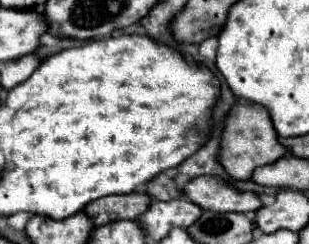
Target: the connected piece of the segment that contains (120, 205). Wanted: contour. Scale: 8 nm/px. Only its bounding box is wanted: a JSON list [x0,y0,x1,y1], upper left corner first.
[84,191,152,227]

